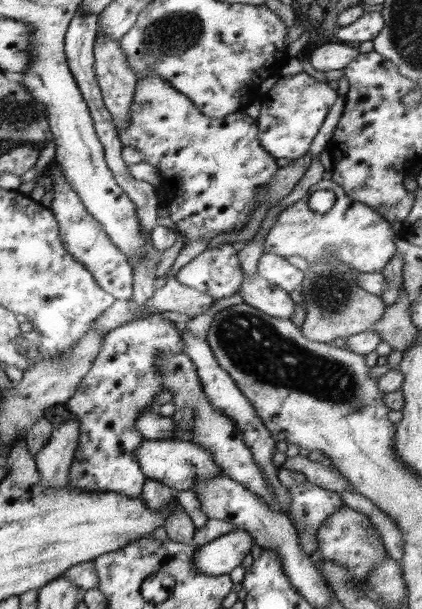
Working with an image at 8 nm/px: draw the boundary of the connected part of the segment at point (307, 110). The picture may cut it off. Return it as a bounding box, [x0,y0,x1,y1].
[256,71,338,160]

